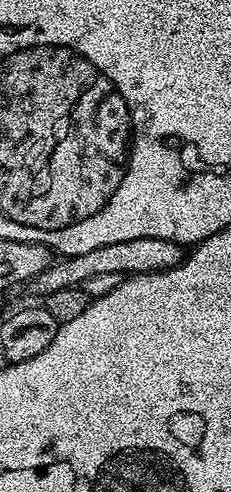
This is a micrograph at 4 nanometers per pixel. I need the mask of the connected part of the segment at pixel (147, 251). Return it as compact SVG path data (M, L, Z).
M125 239L125 243L105 243L105 247L85 251L85 255L73 255L56 260L48 269L41 271L41 275L37 275L30 281L29 289L39 293L40 298L44 298L53 291L81 287L85 279L90 279L93 275L160 273L177 267L183 262L184 256L184 246L173 243L169 239Z

